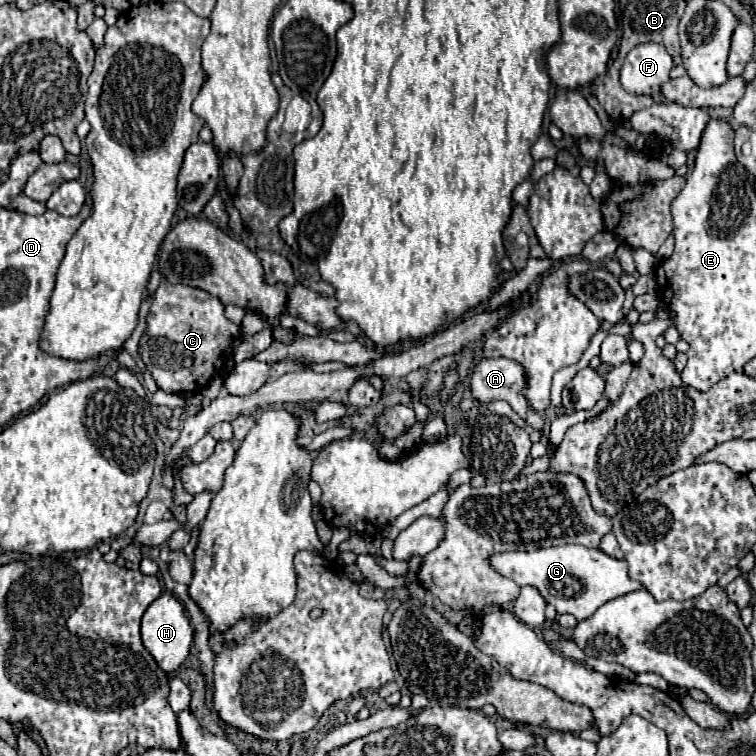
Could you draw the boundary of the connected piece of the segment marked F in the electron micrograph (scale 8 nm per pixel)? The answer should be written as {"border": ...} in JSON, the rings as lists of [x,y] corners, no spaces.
{"border":[[[641,44],[633,48],[621,68],[621,84],[629,94],[657,96],[661,86],[669,82],[673,58],[663,46]]]}

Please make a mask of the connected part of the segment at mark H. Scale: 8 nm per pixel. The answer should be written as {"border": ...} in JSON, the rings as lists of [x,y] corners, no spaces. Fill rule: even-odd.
{"border":[[[163,594],[145,610],[141,618],[141,640],[147,652],[155,658],[155,662],[159,664],[163,672],[171,674],[185,662],[185,658],[189,656],[191,642],[193,642],[193,628],[183,612],[183,606],[179,604],[175,596]]]}

